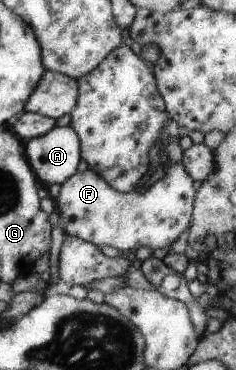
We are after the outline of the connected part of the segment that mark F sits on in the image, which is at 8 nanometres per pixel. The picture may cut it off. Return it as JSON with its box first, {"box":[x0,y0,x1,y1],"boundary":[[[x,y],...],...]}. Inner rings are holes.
{"box":[55,136,197,250],"boundary":[[[180,136],[170,137],[166,146],[166,161],[162,162],[164,177],[142,192],[121,192],[92,168],[77,173],[62,184],[55,202],[68,236],[74,236],[95,246],[109,246],[118,250],[138,250],[140,246],[161,249],[172,246],[193,220],[194,198],[197,196],[194,180],[184,166]]]}

